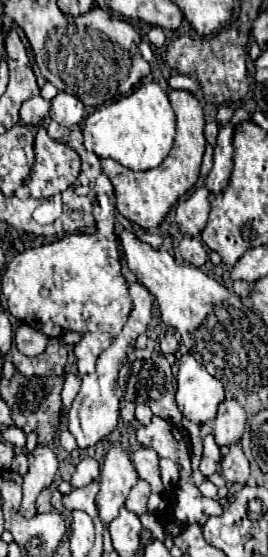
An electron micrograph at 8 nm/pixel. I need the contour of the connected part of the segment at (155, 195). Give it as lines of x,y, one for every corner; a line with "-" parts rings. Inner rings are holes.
171,91
169,93
171,107
177,115
177,135
173,149
169,151
167,159
149,171
131,171
123,165
119,165
113,159
103,159
103,173
111,179
115,187
115,197
117,197
117,211
127,217
131,223
137,223
143,229
155,229
163,223
171,207
183,197
199,179
199,169
201,161
205,155
205,117
203,117
203,107
199,105
197,97
187,93
187,91

